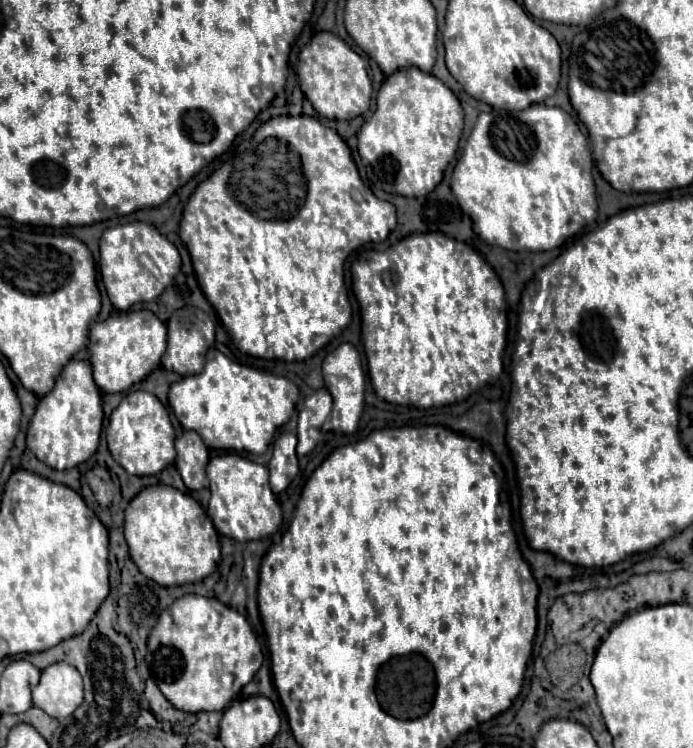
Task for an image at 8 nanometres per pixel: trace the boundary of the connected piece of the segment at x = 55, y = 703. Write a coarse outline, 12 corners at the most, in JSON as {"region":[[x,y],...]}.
{"region":[[55,662],[33,688],[33,706],[63,721],[81,702],[83,680]]}

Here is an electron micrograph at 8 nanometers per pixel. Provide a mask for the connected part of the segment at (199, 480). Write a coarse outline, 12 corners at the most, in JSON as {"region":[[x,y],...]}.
{"region":[[185,430],[175,440],[177,470],[189,490],[209,486],[209,450]]}

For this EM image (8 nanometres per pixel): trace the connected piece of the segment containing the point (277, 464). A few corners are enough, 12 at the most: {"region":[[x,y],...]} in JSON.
{"region":[[281,434],[273,444],[269,482],[283,492],[299,472],[297,436]]}

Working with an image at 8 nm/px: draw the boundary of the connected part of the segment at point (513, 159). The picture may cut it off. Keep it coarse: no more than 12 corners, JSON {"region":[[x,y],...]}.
{"region":[[561,108],[479,114],[451,192],[487,244],[559,248],[597,216]]}

